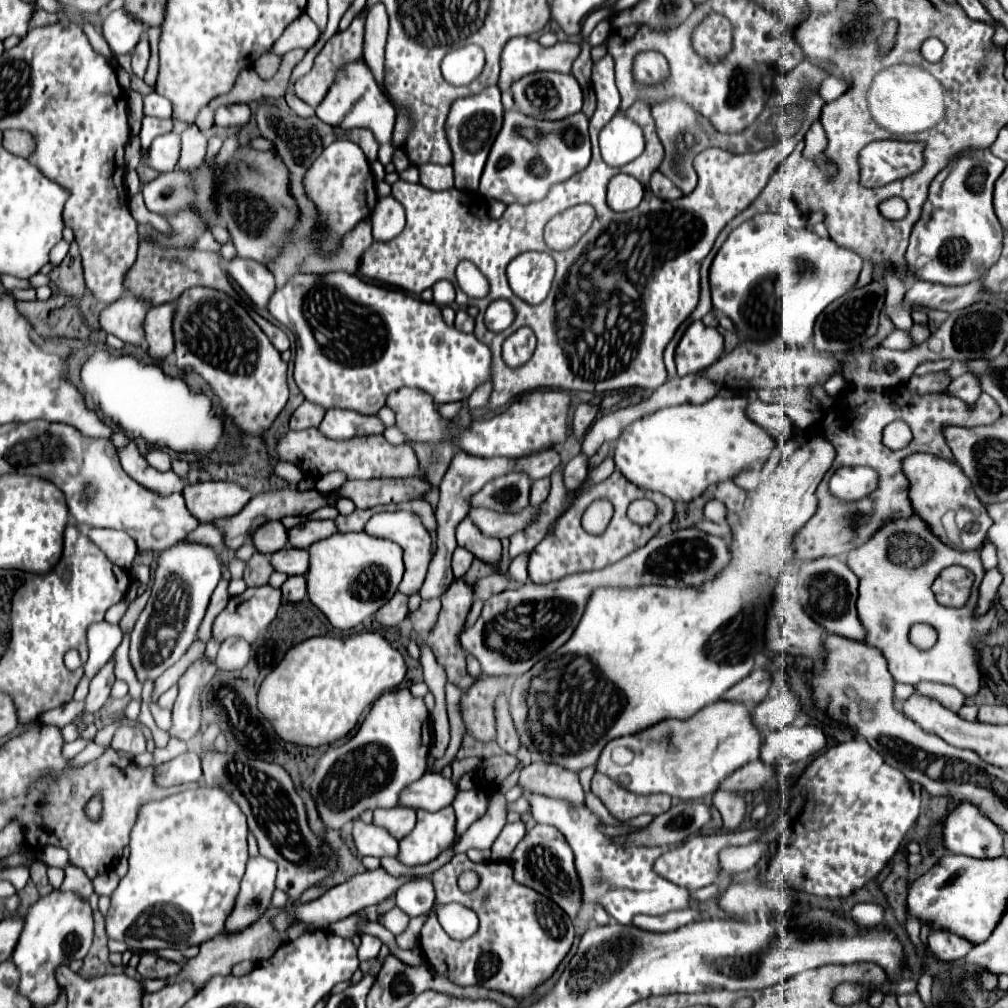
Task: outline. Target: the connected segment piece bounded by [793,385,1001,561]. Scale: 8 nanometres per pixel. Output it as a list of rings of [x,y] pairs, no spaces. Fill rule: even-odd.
[[[899,385],[891,391],[875,391],[865,387],[851,387],[851,393],[843,393],[837,397],[835,407],[825,413],[823,421],[819,423],[823,429],[823,435],[831,439],[833,447],[837,449],[837,457],[833,461],[833,467],[825,473],[821,485],[815,491],[817,497],[817,513],[799,529],[799,533],[793,539],[793,551],[795,559],[809,561],[819,557],[841,557],[847,555],[851,549],[863,545],[885,521],[897,519],[897,517],[909,517],[913,513],[911,501],[909,501],[909,481],[901,471],[901,459],[903,455],[911,453],[935,453],[945,459],[951,457],[951,451],[943,437],[945,425],[961,425],[961,427],[977,427],[977,425],[989,425],[993,423],[1001,411],[999,405],[987,395],[981,393],[977,403],[967,407],[965,401],[945,395],[945,393],[927,393],[919,395],[909,391],[905,385]],[[895,421],[905,421],[913,431],[913,441],[899,451],[893,451],[883,445],[883,429]],[[845,465],[865,465],[879,473],[879,491],[871,493],[869,497],[857,501],[857,503],[839,503],[829,493],[829,477],[835,469]]]

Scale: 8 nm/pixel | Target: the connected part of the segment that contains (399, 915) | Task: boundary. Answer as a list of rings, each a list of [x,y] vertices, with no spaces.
[[[393,907],[383,915],[383,927],[387,927],[393,935],[399,935],[401,931],[405,931],[407,923],[409,923],[409,917],[399,907]]]

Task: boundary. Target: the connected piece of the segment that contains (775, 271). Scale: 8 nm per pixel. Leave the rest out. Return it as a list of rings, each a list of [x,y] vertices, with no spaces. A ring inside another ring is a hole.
[[[802,140],[773,173],[755,203],[737,215],[717,237],[701,264],[700,298],[687,323],[701,319],[711,311],[713,303],[715,311],[733,319],[737,335],[745,341],[781,335],[787,345],[809,345],[817,315],[853,289],[863,263],[861,257],[831,239],[821,239],[813,231],[798,229],[795,225],[800,211],[791,195],[792,173],[788,173],[789,176],[786,173],[801,162],[804,147]],[[787,221],[795,229],[791,229]]]

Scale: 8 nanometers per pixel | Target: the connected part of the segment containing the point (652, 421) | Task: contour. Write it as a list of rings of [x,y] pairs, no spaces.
[[[713,397],[701,405],[675,405],[661,411],[655,411],[649,417],[643,417],[631,423],[615,445],[615,465],[617,469],[637,487],[661,491],[673,501],[691,501],[699,497],[709,485],[717,485],[721,481],[733,479],[735,475],[743,473],[745,469],[753,467],[757,461],[765,461],[771,457],[777,441],[769,437],[769,433],[753,423],[745,407],[749,405],[747,397]]]

